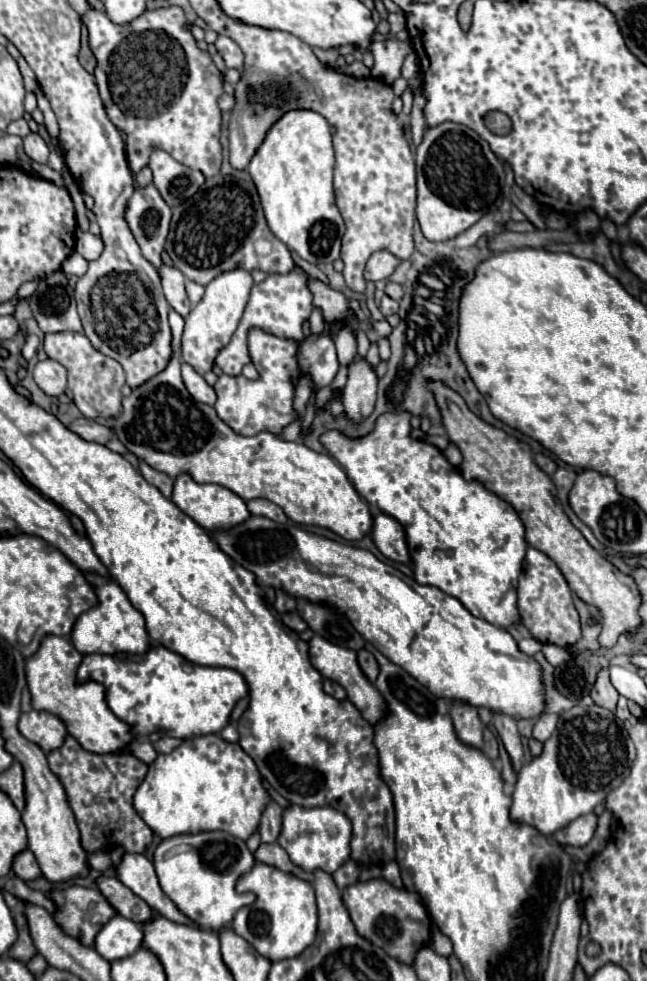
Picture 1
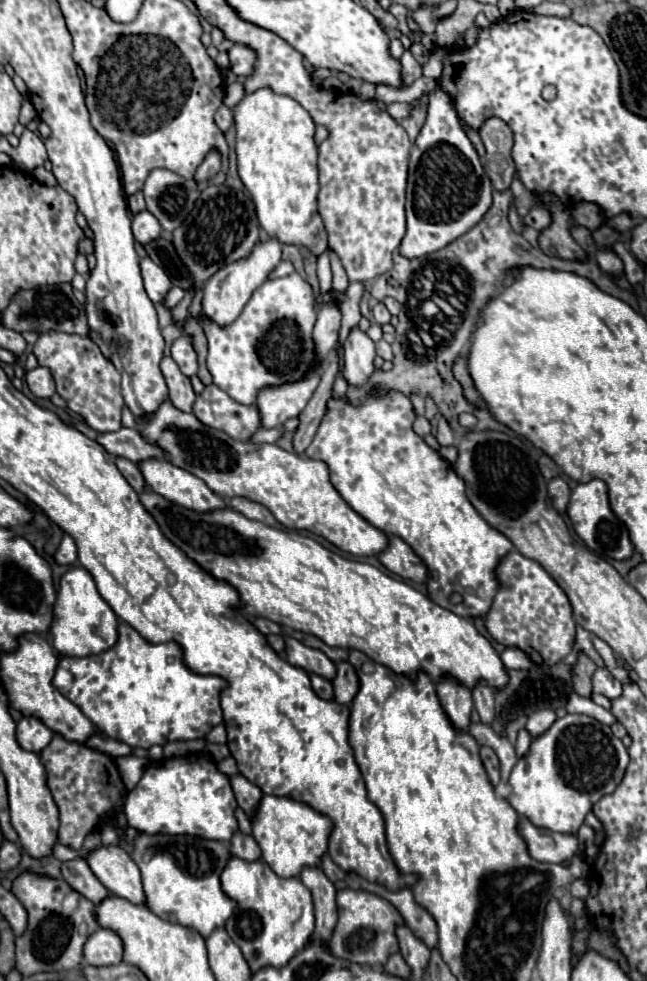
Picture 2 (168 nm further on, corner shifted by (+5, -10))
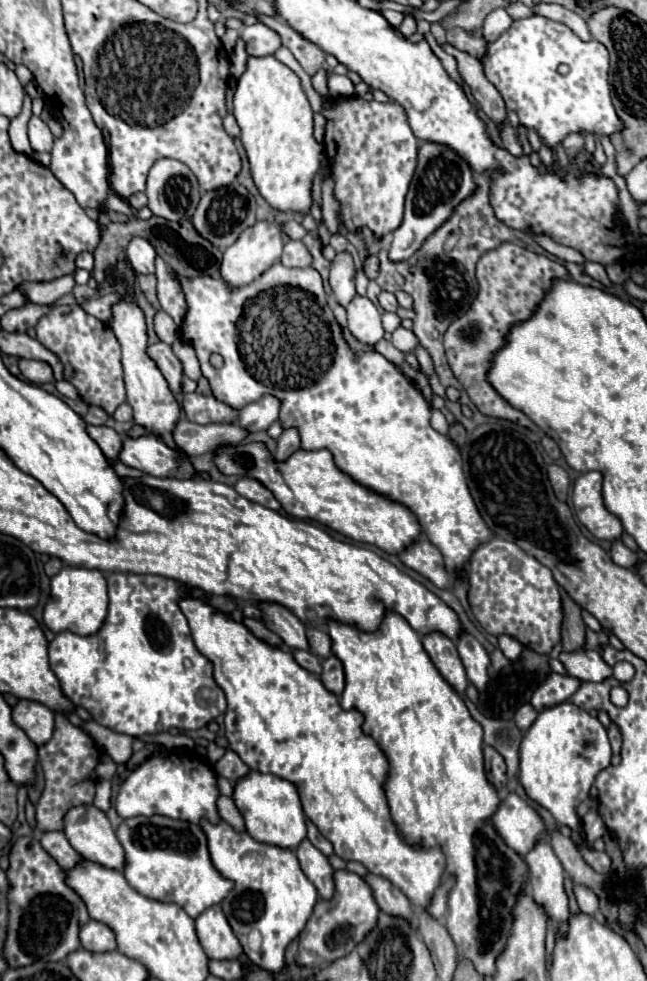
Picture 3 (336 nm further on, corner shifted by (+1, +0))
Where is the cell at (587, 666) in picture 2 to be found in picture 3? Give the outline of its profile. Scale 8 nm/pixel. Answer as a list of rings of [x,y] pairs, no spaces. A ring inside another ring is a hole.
[[[561,589],[563,597],[563,625],[561,625],[561,645],[565,651],[573,651],[583,647],[585,643],[585,623],[581,619],[581,607],[565,595]]]

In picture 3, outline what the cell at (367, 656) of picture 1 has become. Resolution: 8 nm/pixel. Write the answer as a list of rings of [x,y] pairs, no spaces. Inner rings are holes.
[[[329,657],[321,663],[321,683],[335,695],[341,695],[343,693],[343,687],[345,687],[345,675],[343,675],[343,665],[337,657]]]

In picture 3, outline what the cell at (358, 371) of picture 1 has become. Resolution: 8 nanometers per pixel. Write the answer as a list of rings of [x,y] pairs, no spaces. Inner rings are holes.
[[[355,295],[353,301],[347,305],[347,325],[351,333],[373,347],[379,339],[383,339],[383,325],[377,307],[361,295]]]

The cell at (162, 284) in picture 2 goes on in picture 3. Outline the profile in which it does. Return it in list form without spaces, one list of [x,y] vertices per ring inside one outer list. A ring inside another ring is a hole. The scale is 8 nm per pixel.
[[[133,237],[129,241],[127,257],[137,273],[155,273],[155,249],[143,237]]]

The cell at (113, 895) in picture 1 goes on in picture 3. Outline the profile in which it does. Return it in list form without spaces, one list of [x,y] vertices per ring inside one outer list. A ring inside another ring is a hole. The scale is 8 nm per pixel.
[[[45,831],[41,835],[41,847],[63,867],[63,869],[71,869],[81,855],[69,845],[69,841],[65,839],[65,835],[61,831]]]

